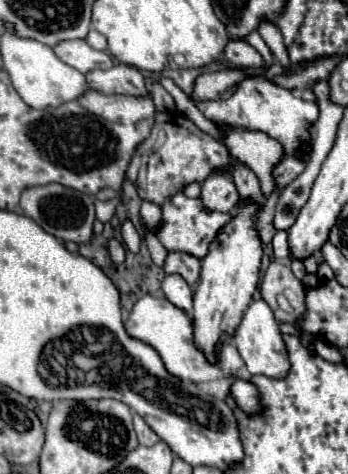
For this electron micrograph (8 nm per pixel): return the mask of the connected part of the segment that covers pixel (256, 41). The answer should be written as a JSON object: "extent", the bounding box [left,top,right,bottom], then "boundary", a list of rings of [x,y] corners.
{"extent":[242,33,274,65],"boundary":[[[248,33],[242,41],[246,41],[248,45],[252,45],[256,51],[260,51],[262,55],[264,55],[264,61],[270,65],[272,61],[274,61],[274,57],[272,57],[272,53],[270,53],[270,49],[268,49],[268,45],[262,41],[262,37],[258,35],[258,33]]]}

